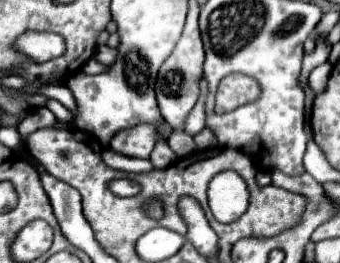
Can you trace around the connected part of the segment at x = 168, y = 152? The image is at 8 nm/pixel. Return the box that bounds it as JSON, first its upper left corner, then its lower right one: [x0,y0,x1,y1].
[149,137,176,169]

